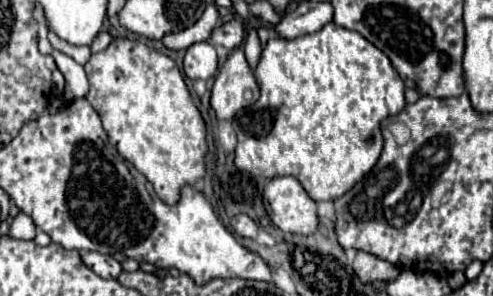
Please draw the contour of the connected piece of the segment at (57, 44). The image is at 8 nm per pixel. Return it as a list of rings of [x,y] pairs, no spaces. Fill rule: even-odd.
[[[49,32],[49,42],[53,44],[53,48],[55,50],[59,50],[59,52],[63,52],[63,54],[67,54],[67,56],[71,56],[75,62],[79,62],[79,64],[85,64],[87,60],[89,60],[89,56],[91,56],[91,50],[89,50],[89,46],[71,46],[71,44],[67,44],[67,42],[61,42],[61,38],[57,38],[53,32]]]

